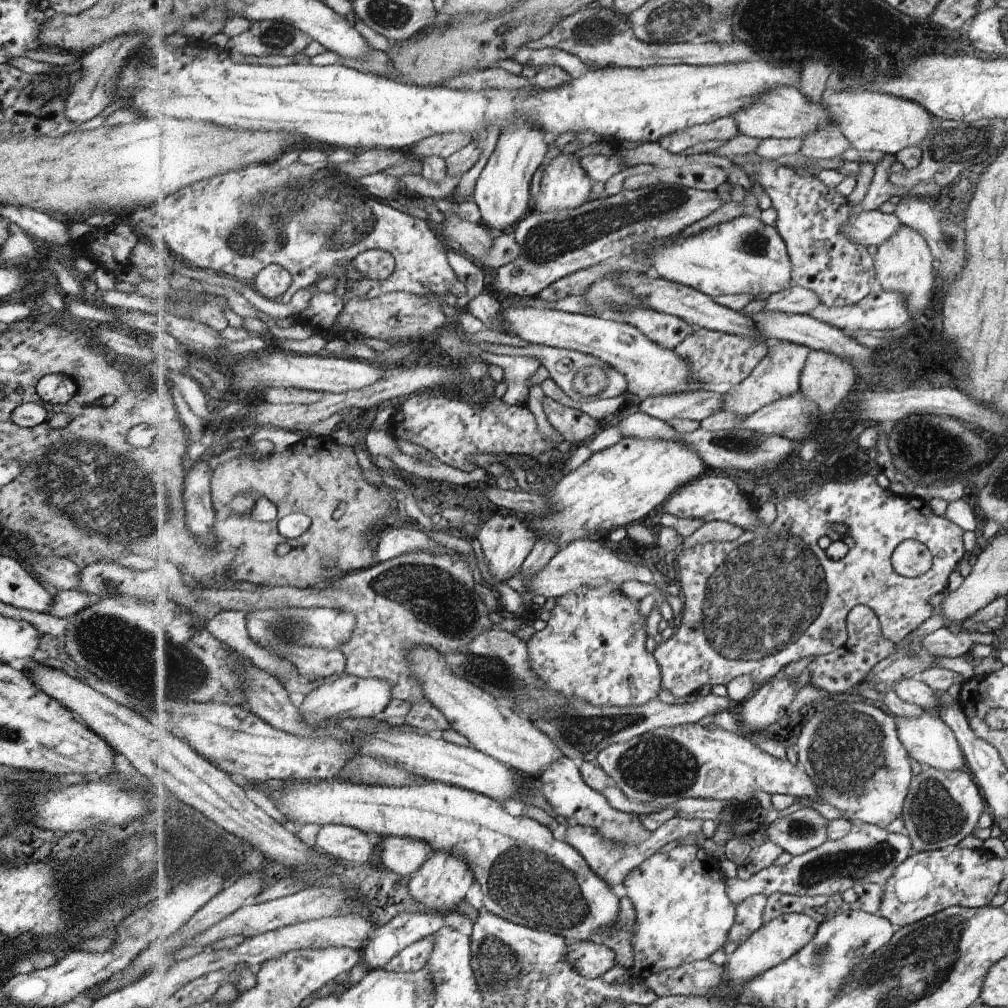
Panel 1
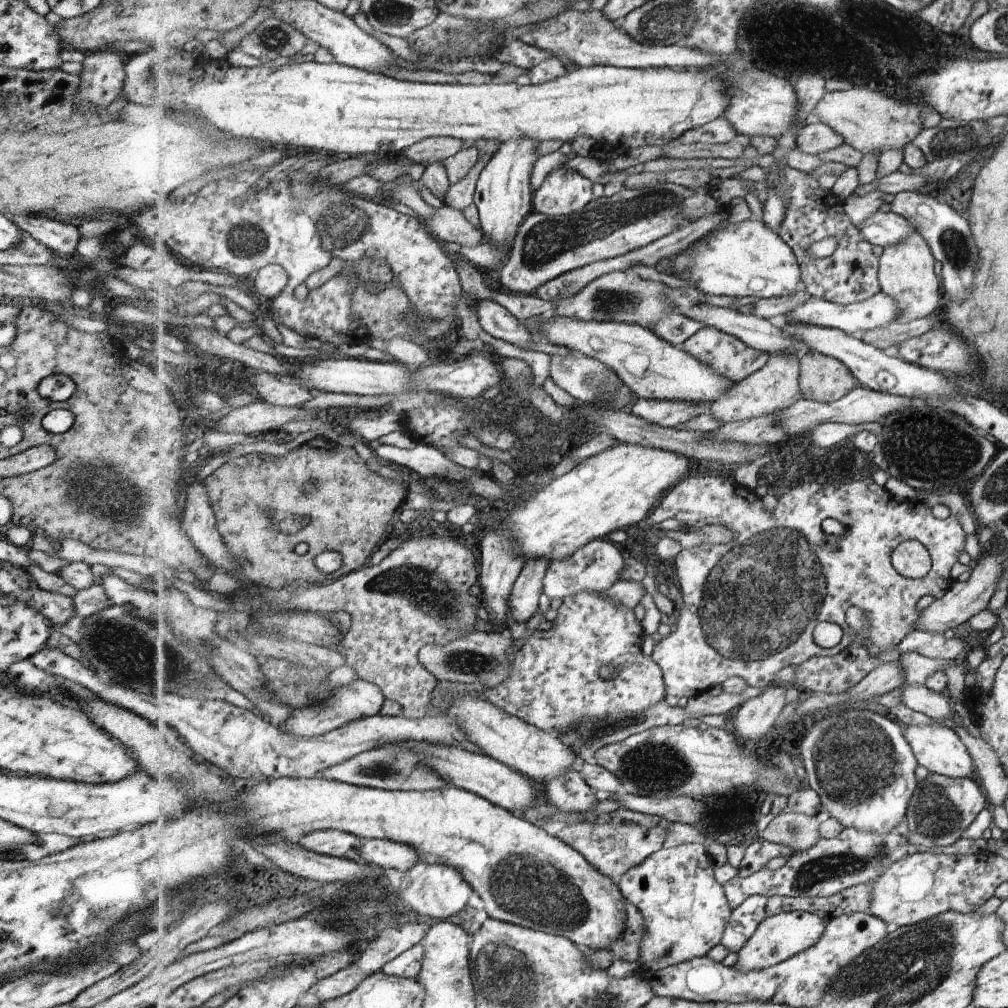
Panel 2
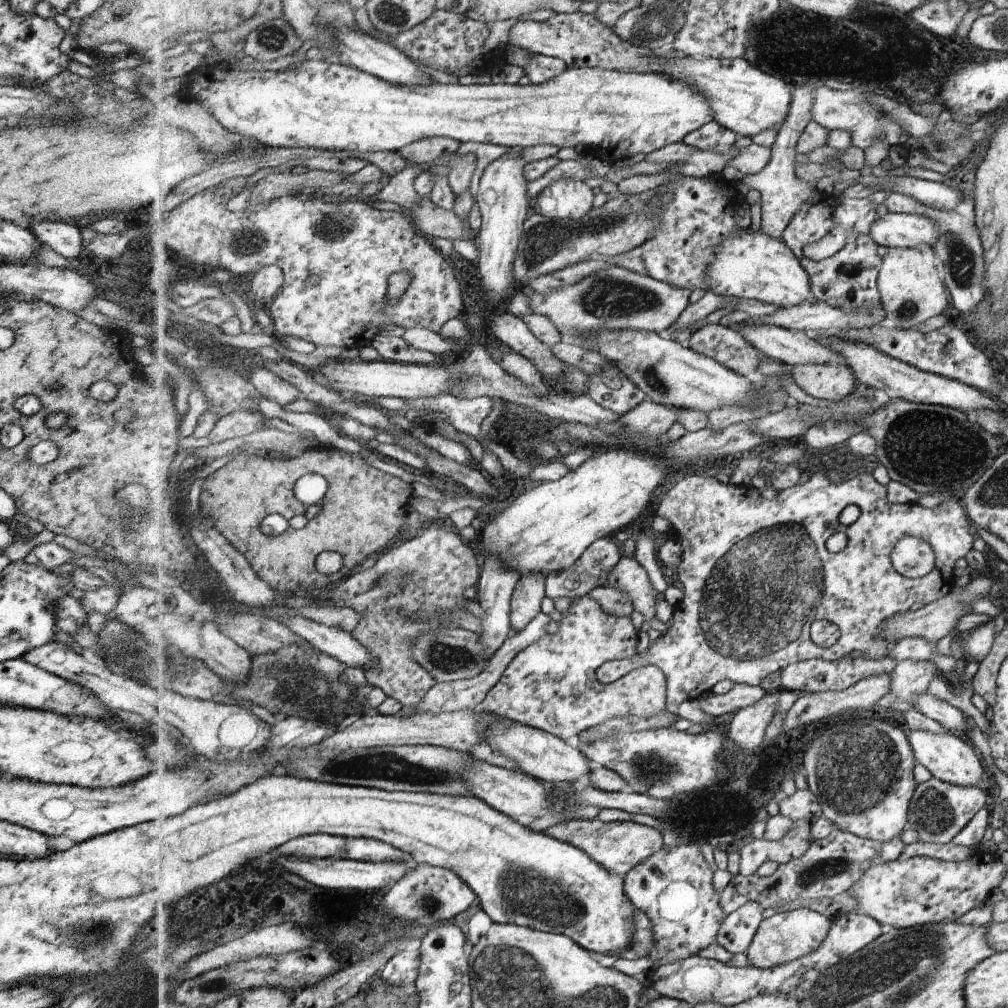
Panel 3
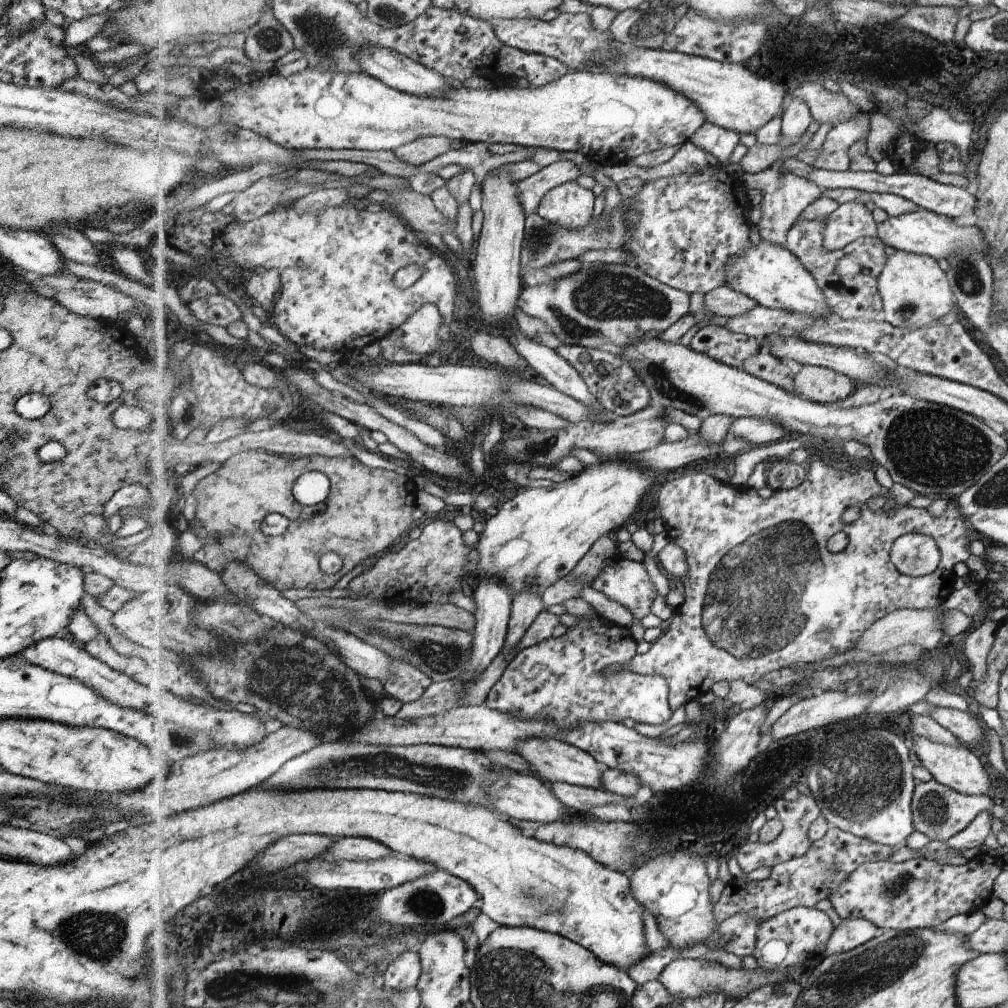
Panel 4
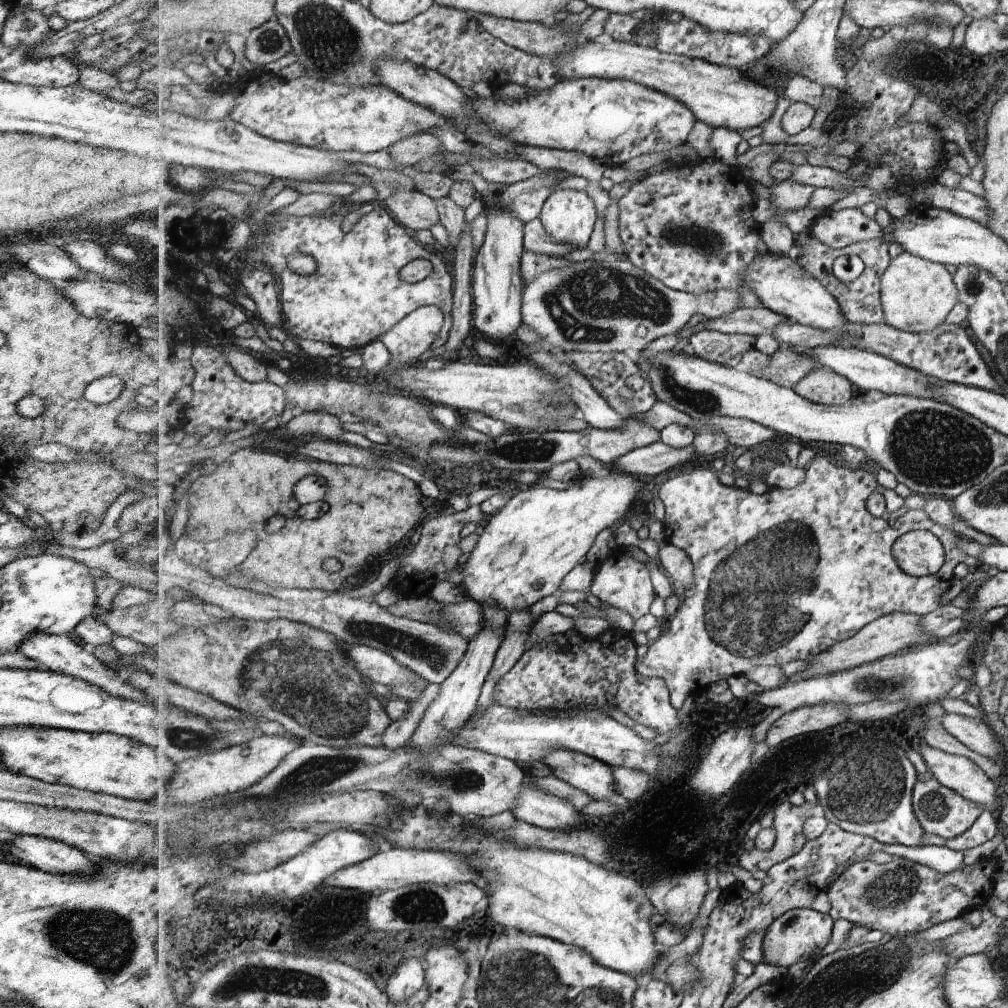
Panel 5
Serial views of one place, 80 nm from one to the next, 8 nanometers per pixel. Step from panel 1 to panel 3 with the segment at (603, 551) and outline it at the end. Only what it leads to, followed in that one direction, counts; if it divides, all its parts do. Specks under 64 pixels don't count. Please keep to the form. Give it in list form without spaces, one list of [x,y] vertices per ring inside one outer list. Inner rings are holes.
[[[605,537],[596,540],[581,555],[581,558],[573,563],[571,568],[564,570],[562,573],[550,574],[546,578],[546,596],[551,600],[557,600],[557,598],[574,600],[577,597],[584,597],[589,594],[597,586],[606,585],[608,576],[622,559],[621,554],[621,545],[614,537]]]

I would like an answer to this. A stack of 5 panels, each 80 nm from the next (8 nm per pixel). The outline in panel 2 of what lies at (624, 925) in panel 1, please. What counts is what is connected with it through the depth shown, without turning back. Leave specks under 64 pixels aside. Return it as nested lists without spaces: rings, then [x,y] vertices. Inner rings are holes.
[[[626,902],[628,919],[626,929],[621,938],[610,944],[610,950],[615,954],[615,958],[633,962],[639,960],[640,942],[642,941],[645,930],[645,917],[641,910],[632,902]]]

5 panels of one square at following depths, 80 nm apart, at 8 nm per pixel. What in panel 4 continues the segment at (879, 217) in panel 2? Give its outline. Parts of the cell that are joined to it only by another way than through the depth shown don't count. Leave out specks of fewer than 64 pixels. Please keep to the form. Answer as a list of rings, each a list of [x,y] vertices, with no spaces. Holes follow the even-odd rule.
[[[927,209],[912,212],[902,212],[899,216],[891,217],[878,224],[879,237],[886,246],[891,246],[897,251],[907,251],[915,254],[928,254],[932,257],[945,258],[960,250],[982,252],[988,258],[990,246],[986,243],[984,232],[977,226],[963,228],[955,224],[951,217],[937,214]]]

